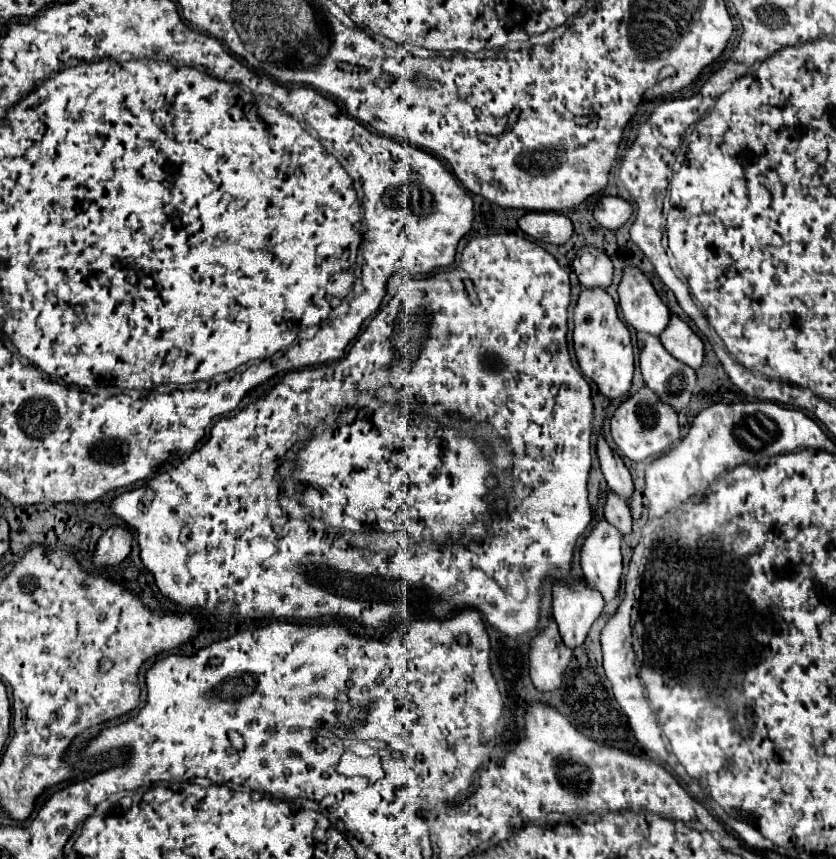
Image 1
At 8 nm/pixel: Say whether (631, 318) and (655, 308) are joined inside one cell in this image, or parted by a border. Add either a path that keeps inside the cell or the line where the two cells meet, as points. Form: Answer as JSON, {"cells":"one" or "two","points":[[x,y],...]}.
{"cells":"one","points":[[642,308]]}

